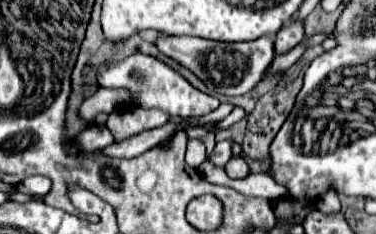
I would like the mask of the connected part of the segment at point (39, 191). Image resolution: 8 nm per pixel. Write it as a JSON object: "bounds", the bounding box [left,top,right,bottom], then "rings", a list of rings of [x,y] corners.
{"bounds":[17,177,51,201],"rings":[[[29,177],[17,185],[17,191],[38,196],[38,200],[43,201],[45,193],[51,189],[51,181],[47,177]]]}

